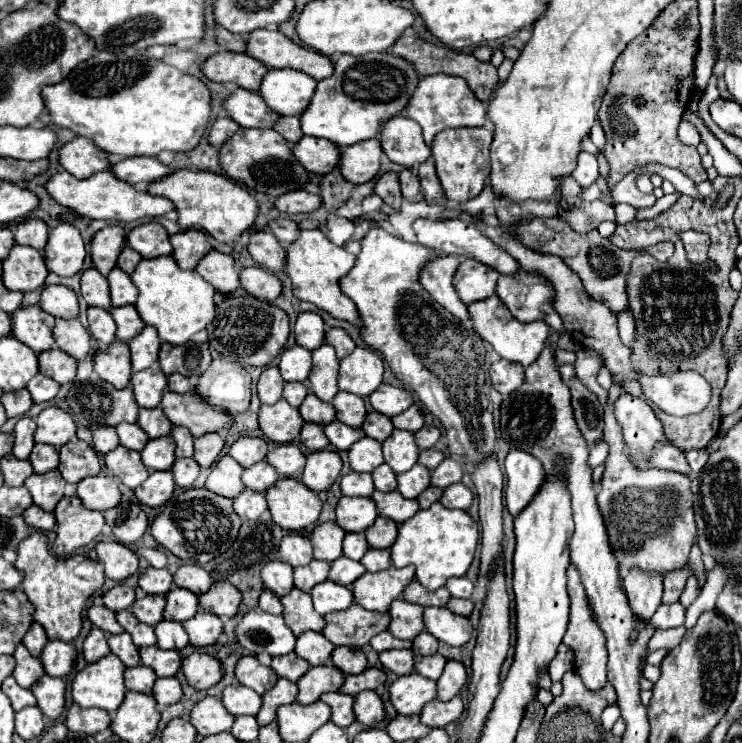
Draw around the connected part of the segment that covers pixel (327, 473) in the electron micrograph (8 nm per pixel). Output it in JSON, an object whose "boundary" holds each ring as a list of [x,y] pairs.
{"boundary":[[[332,450],[312,452],[306,458],[302,482],[314,492],[328,490],[334,484],[334,480],[338,478],[340,470],[342,470],[342,460],[336,452],[332,452]]]}

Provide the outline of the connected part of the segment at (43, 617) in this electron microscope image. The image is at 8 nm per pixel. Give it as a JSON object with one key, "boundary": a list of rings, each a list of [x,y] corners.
{"boundary":[[[34,532],[20,542],[18,560],[14,562],[14,566],[26,574],[20,588],[24,590],[24,594],[36,608],[32,620],[38,622],[46,630],[48,640],[72,642],[80,634],[82,610],[84,610],[88,598],[94,594],[96,588],[100,588],[104,584],[102,564],[92,562],[86,556],[56,558],[48,550],[46,534]]]}

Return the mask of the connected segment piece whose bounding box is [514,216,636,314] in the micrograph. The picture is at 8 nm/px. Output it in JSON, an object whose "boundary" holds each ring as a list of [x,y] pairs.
{"boundary":[[[536,218],[536,220],[528,220],[522,222],[520,226],[514,228],[514,232],[518,234],[520,242],[524,242],[524,246],[536,250],[536,252],[544,252],[544,254],[556,254],[564,260],[564,264],[568,268],[572,268],[578,278],[582,280],[586,292],[606,304],[614,314],[620,314],[620,310],[628,310],[628,274],[630,274],[630,266],[632,266],[632,258],[636,252],[628,252],[622,250],[618,246],[612,246],[610,240],[602,238],[596,230],[588,232],[588,234],[578,234],[574,232],[562,218]]]}

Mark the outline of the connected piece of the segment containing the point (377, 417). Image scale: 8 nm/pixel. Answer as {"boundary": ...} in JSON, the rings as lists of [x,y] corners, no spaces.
{"boundary":[[[368,412],[366,420],[362,424],[362,430],[368,438],[384,442],[390,436],[390,432],[394,430],[394,426],[392,426],[392,420],[388,416],[378,414],[378,412]]]}

